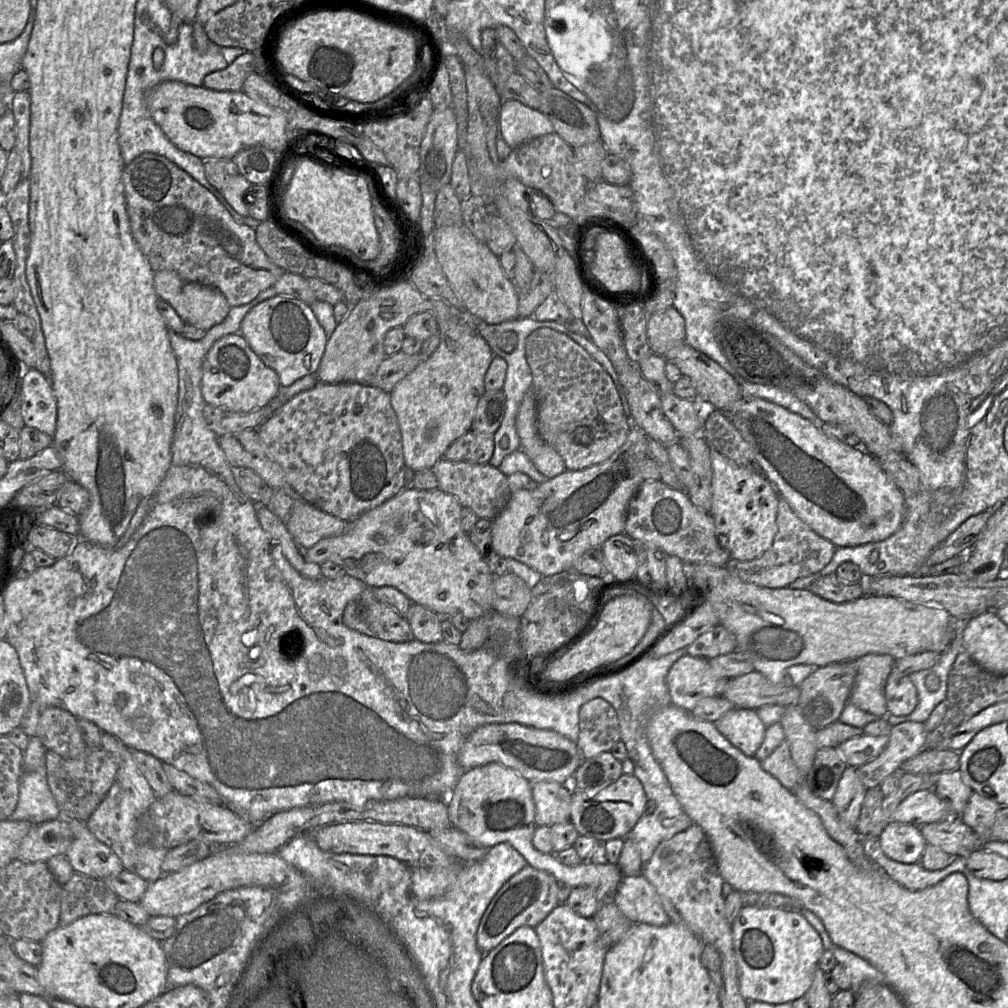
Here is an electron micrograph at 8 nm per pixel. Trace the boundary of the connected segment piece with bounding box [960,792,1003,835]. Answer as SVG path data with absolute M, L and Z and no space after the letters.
M973 792L960 819L978 835L989 832L995 821L998 810L1003 807L994 800Z

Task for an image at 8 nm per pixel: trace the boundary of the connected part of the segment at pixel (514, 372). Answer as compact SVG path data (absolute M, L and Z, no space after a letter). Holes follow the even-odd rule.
M534 317L515 318L498 324L489 324L484 321L476 322L476 331L489 344L493 354L505 359L508 366L503 385L503 390L506 396L506 412L501 425L494 433L494 451L489 461L489 463L494 467L498 467L507 455L511 454L515 450L521 449L521 443L516 428L516 417L520 404L525 394L531 389L533 381L531 368L526 359L526 341L533 332L541 328L552 329L570 337L605 369L605 371L611 376L614 383L620 382L618 374L609 357L589 338L589 336L583 336L570 331L567 324L555 321L538 321ZM502 440L507 441L507 447L501 447Z

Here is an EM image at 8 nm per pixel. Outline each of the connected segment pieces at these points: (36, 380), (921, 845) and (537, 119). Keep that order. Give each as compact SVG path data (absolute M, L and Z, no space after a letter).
M26 368L21 382L21 415L25 426L54 436L57 399L51 381L38 369Z
M889 822L878 837L884 854L900 863L919 863L928 845L920 826Z
M503 100L499 108L500 132L511 149L536 137L555 132L551 121L538 109L518 100Z

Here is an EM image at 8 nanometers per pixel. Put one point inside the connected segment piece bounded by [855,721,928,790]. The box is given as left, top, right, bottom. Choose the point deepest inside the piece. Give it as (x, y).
(907, 739)

